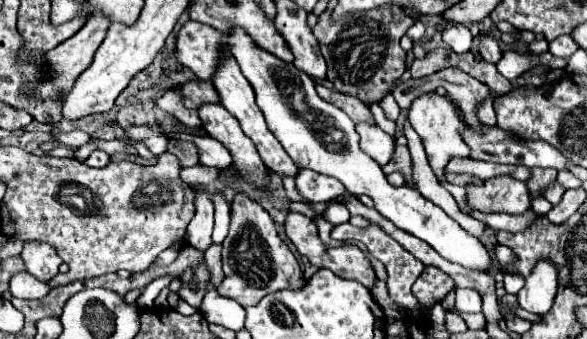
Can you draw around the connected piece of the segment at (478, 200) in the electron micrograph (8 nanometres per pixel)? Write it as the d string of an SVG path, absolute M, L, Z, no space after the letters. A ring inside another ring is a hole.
M492 177L482 187L470 185L466 191L470 205L482 213L522 215L532 203L526 183L514 177Z

